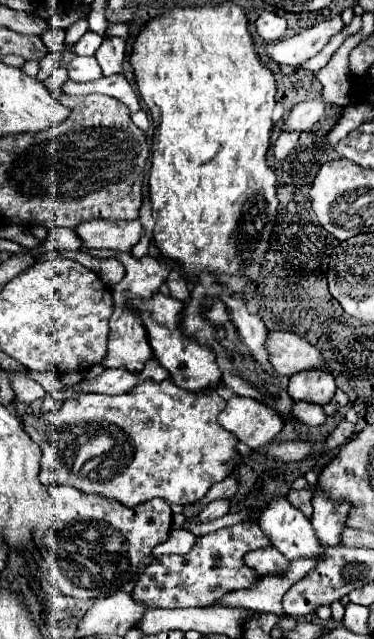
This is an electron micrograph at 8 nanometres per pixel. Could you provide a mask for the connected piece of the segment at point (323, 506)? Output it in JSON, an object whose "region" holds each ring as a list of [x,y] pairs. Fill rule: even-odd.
{"region":[[[314,491],[314,515],[312,515],[312,527],[324,547],[328,545],[338,545],[340,541],[340,531],[344,529],[346,515],[350,511],[350,505],[344,501],[332,501],[328,499],[322,491]]]}

